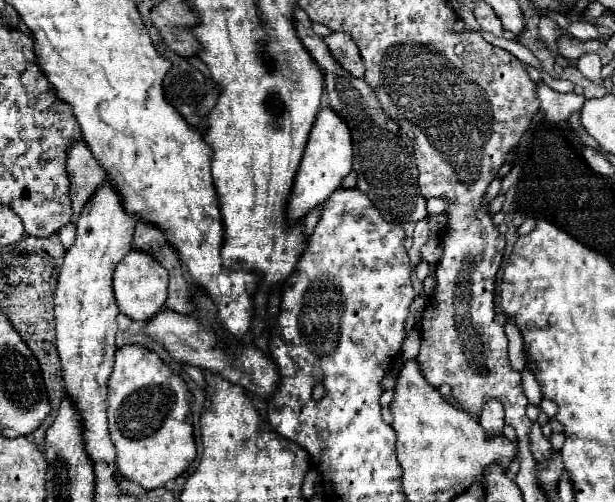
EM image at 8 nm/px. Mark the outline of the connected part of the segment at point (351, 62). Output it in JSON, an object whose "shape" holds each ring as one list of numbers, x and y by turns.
{"shape":[[331,32,331,34,327,34,323,40,325,40,329,52,333,54,333,58,335,58,349,74,353,74,355,78,363,78,363,74,365,74,363,62,361,62,361,58,359,58,357,46,353,46,355,42,353,42,347,34,343,34,343,32]]}

